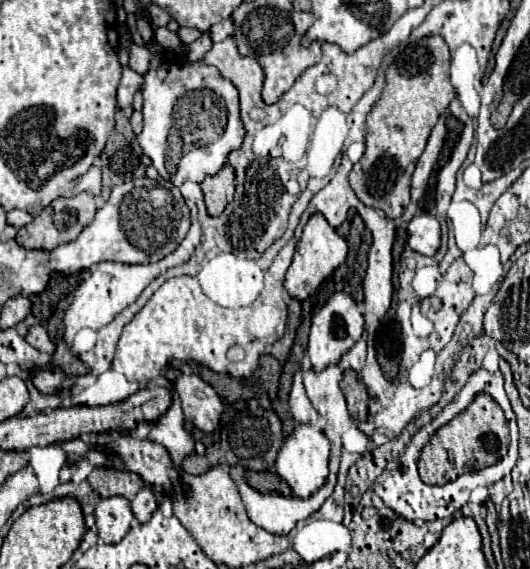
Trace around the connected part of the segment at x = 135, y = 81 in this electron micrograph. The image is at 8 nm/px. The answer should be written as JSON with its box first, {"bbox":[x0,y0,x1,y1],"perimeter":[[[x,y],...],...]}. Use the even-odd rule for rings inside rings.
{"bbox":[118,55,142,109],"perimeter":[[[120,55],[120,65],[122,65],[122,79],[118,85],[118,107],[124,109],[124,107],[132,105],[132,97],[142,85],[142,75],[138,75],[136,71],[132,71],[128,67],[126,55]]]}

